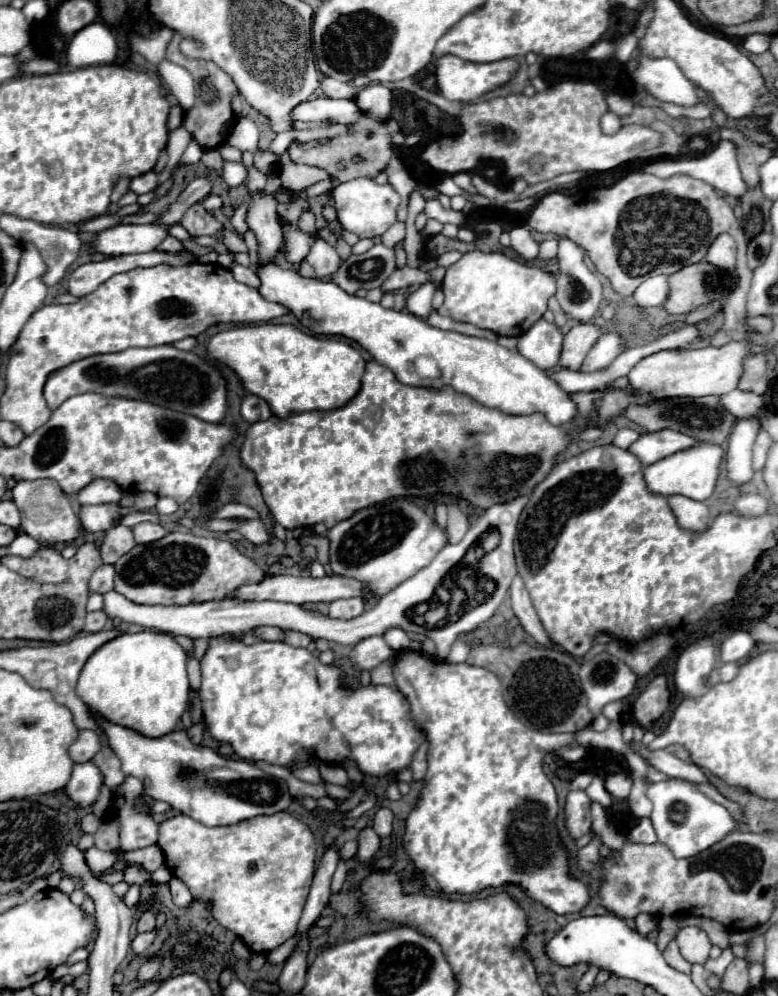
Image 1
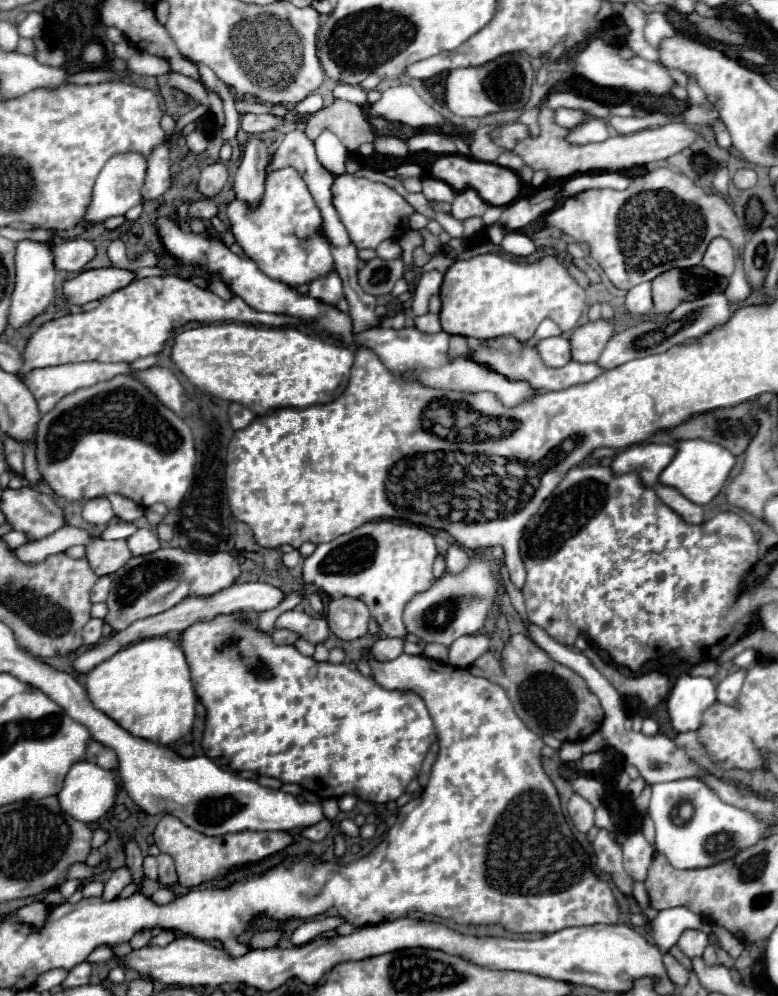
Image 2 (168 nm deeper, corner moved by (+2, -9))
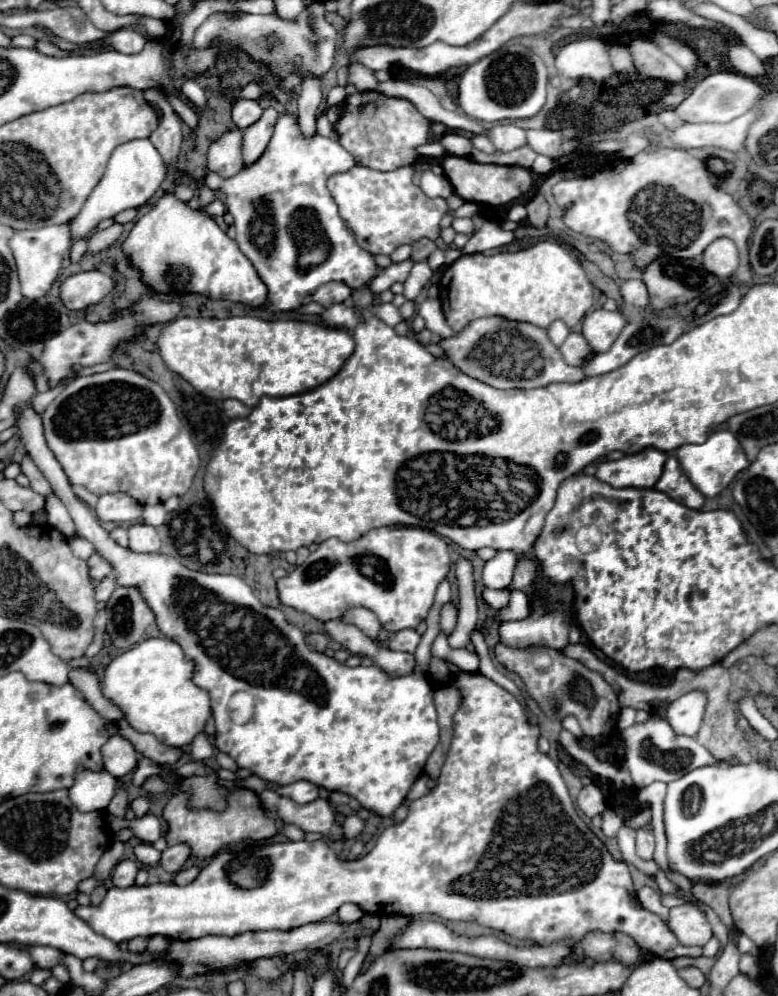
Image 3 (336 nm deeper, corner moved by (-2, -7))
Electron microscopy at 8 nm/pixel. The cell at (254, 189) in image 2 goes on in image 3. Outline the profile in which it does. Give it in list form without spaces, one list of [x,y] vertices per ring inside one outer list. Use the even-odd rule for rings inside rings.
[[[265,108],[261,118],[255,124],[251,124],[249,128],[243,130],[243,134],[245,134],[243,136],[243,158],[245,158],[245,164],[255,162],[263,154],[265,146],[269,144],[269,138],[273,136],[273,126],[277,122],[277,116],[279,114],[277,114],[275,108]]]

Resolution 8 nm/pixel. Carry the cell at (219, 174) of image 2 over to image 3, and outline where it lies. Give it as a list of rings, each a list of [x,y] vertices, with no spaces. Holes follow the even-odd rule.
[[[227,130],[221,138],[211,142],[207,152],[207,170],[217,172],[223,178],[237,174],[243,168],[241,144],[243,130]]]

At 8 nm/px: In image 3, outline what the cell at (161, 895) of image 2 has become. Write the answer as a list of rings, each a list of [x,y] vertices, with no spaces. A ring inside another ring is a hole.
[[[191,866],[191,868],[187,868],[187,870],[181,870],[177,876],[175,876],[175,884],[179,884],[179,886],[185,886],[185,884],[191,884],[195,878],[197,878],[197,874],[199,874],[199,866]]]

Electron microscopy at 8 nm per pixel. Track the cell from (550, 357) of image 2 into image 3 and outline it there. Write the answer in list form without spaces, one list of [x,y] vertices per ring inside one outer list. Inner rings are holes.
[[[571,332],[567,336],[567,340],[561,346],[561,354],[571,366],[585,366],[593,358],[593,350],[589,348],[587,340],[583,338],[583,334],[577,332]]]

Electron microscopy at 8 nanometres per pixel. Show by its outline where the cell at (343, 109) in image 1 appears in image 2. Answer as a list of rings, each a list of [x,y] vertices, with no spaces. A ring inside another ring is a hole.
[[[243,114],[241,116],[241,128],[249,134],[261,134],[267,130],[275,130],[285,118],[275,114]]]

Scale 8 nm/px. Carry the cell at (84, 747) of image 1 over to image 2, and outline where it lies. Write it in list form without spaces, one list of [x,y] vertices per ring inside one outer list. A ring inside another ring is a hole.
[[[89,740],[87,744],[87,754],[85,754],[87,762],[93,762],[105,770],[115,770],[117,768],[117,756],[111,748],[105,748],[103,744]]]

